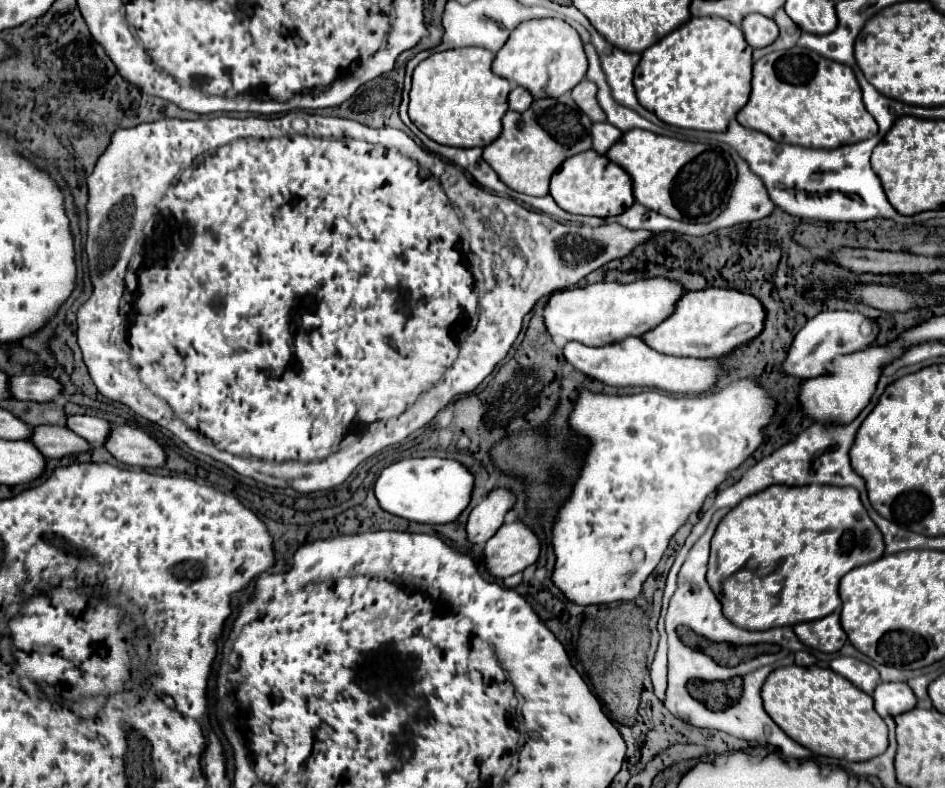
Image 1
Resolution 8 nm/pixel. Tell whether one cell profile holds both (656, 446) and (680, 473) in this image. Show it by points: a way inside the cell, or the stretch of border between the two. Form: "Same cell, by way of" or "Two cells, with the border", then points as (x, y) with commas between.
Same cell, by way of (657, 468), (676, 474)

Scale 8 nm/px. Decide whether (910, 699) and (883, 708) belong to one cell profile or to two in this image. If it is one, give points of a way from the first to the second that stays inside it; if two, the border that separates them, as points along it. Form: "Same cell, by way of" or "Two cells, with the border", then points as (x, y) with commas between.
Same cell, by way of (885, 702)

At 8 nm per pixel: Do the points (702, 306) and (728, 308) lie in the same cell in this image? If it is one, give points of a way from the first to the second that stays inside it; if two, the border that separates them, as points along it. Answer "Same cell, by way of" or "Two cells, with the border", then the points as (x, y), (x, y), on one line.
Same cell, by way of (715, 312)

